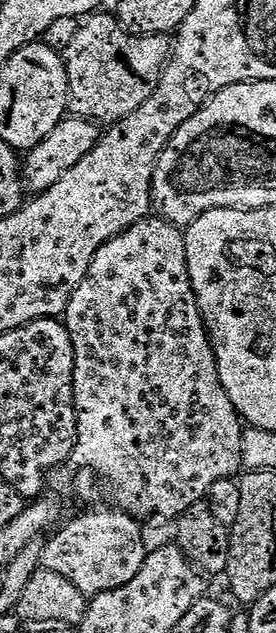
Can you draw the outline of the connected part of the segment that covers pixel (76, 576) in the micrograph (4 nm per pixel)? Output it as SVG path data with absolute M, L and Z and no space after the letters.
M119 510L107 511L84 512L69 524L61 523L43 541L42 566L74 582L74 586L78 586L78 590L89 598L126 586L126 582L131 582L138 575L138 570L142 570L150 551L149 545L144 545L141 521Z

